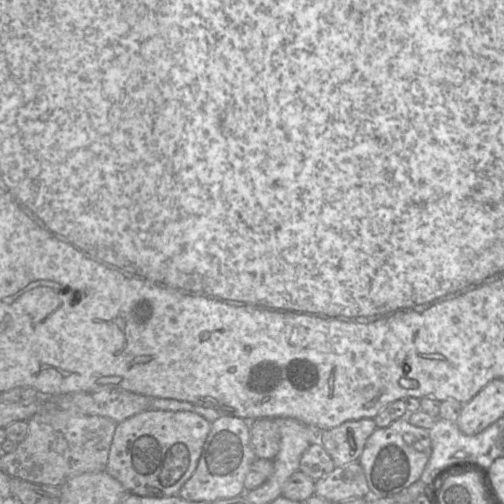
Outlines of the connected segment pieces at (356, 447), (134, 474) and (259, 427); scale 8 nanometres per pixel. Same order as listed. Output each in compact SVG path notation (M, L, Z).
M373 418L346 421L337 427L322 430L320 443L336 467L345 466L359 460L367 439L376 428Z
M143 411L117 424L106 471L123 485L128 494L155 498L176 496L196 470L210 430L211 423L192 411Z
M274 419L250 421L250 439L257 458L273 460L279 452L280 432Z

